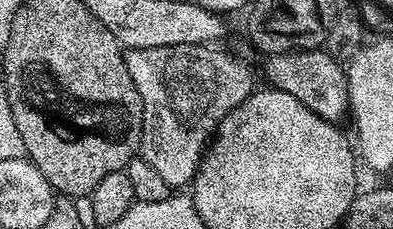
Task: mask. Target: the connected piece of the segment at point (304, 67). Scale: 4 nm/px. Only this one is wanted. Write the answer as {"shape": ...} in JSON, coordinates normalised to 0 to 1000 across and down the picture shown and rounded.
{"shape":[[[794,218],[786,227],[728,227],[712,245],[679,245],[679,349],[677,362],[695,384],[712,384],[718,402],[746,410],[746,428],[756,428],[756,445],[766,445],[786,480],[796,480],[796,498],[807,498],[817,515],[845,533],[870,528],[870,507],[880,511],[888,489],[883,445],[883,336],[878,297],[860,262],[842,249],[840,227],[830,218]]]}

